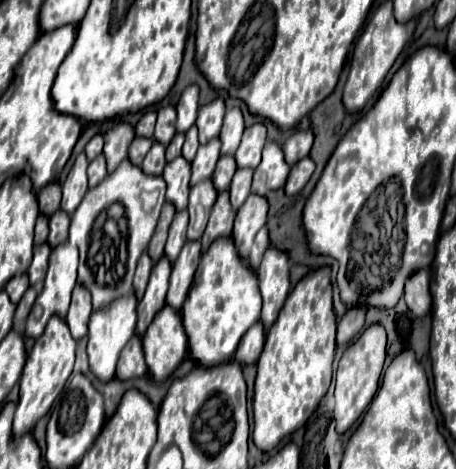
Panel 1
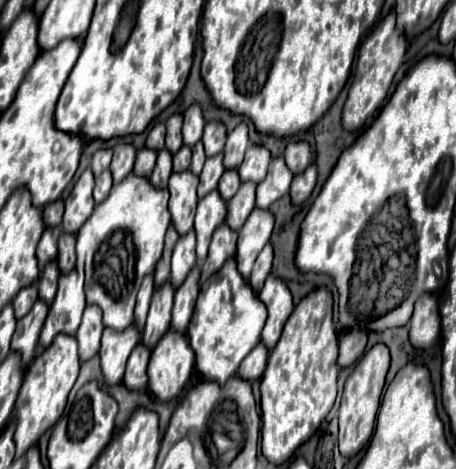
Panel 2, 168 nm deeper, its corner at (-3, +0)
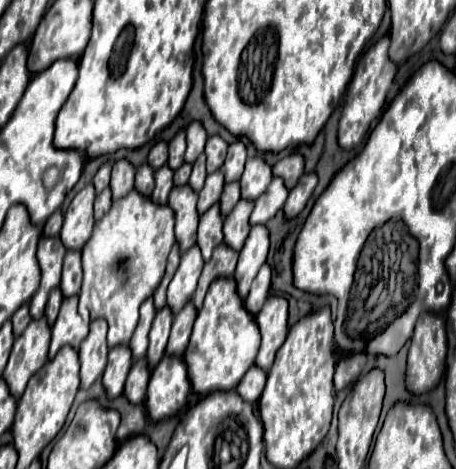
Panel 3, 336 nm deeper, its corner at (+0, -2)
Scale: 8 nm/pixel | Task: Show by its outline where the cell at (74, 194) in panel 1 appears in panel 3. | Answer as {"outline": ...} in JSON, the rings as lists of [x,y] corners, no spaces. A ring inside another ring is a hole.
{"outline":[[[85,186],[69,204],[61,230],[61,240],[69,250],[81,250],[93,232],[93,200],[95,188]]]}

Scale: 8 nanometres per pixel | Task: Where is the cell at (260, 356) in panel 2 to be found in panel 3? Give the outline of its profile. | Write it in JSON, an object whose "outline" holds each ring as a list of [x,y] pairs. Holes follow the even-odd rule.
{"outline":[[[251,366],[251,370],[243,376],[243,382],[239,382],[237,386],[237,394],[249,402],[249,404],[255,404],[261,394],[263,394],[263,388],[265,388],[265,380],[267,380],[267,374],[257,368],[257,366]]]}

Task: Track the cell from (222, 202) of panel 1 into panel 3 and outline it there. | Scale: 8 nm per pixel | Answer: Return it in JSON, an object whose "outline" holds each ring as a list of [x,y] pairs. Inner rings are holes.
{"outline":[[[225,244],[217,246],[211,262],[205,264],[203,274],[201,274],[201,278],[199,278],[199,286],[197,286],[197,292],[195,292],[195,298],[193,298],[193,304],[195,304],[197,310],[201,310],[203,298],[205,298],[205,294],[207,294],[211,282],[217,280],[217,278],[233,278],[235,266],[237,266],[237,252],[231,250],[231,248],[225,246]]]}

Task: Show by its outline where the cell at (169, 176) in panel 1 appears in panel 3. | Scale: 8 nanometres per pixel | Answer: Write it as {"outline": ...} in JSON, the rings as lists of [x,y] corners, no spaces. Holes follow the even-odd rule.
{"outline":[[[175,186],[169,196],[169,208],[175,212],[175,236],[181,246],[181,252],[187,252],[191,246],[195,246],[197,238],[197,194],[191,190],[191,186]]]}

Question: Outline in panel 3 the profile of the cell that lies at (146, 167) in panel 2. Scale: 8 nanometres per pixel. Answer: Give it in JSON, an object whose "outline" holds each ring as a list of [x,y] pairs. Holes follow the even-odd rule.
{"outline":[[[143,164],[137,168],[137,176],[135,176],[135,190],[143,196],[151,196],[151,190],[153,190],[153,170],[151,166]]]}

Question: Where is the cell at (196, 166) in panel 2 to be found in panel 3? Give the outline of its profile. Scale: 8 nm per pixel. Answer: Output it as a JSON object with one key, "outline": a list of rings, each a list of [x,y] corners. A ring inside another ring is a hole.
{"outline":[[[201,154],[201,156],[197,158],[197,162],[193,164],[193,172],[191,172],[191,178],[189,178],[189,186],[191,186],[195,192],[199,192],[199,190],[203,188],[205,176],[207,176],[207,172],[205,172],[205,154]]]}

